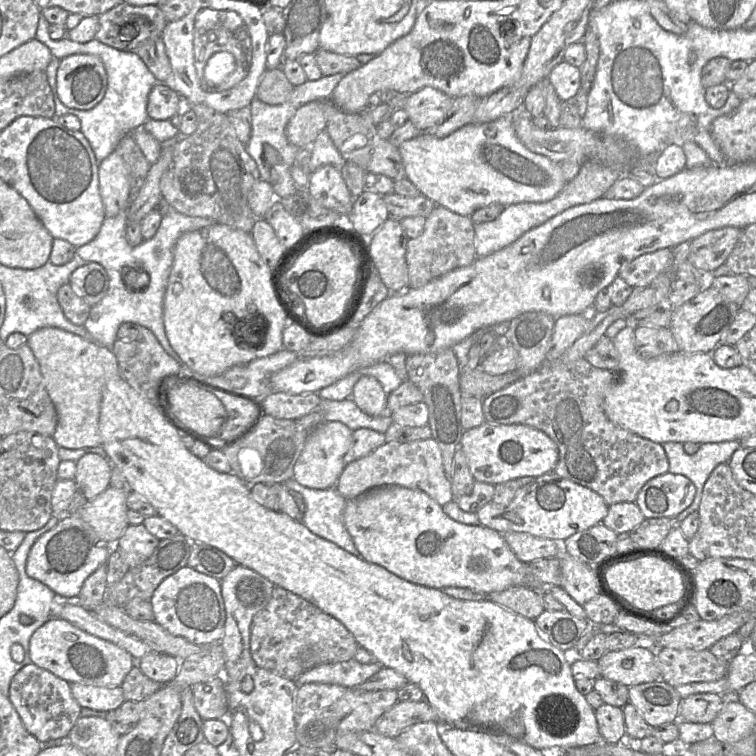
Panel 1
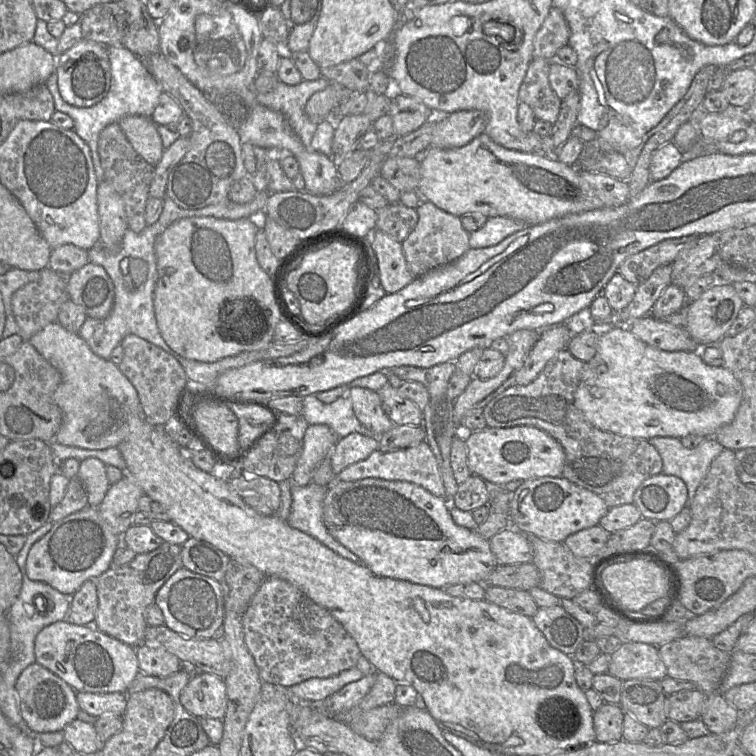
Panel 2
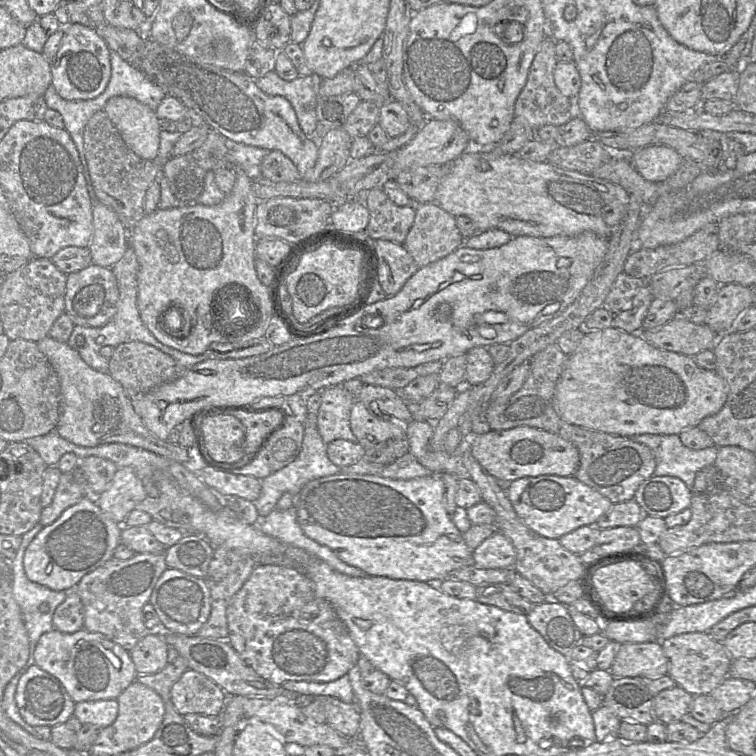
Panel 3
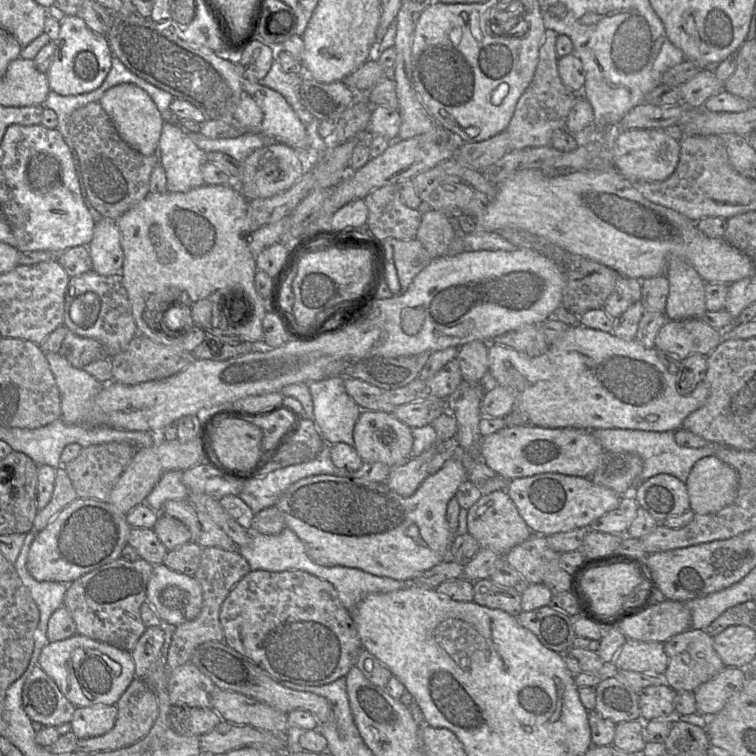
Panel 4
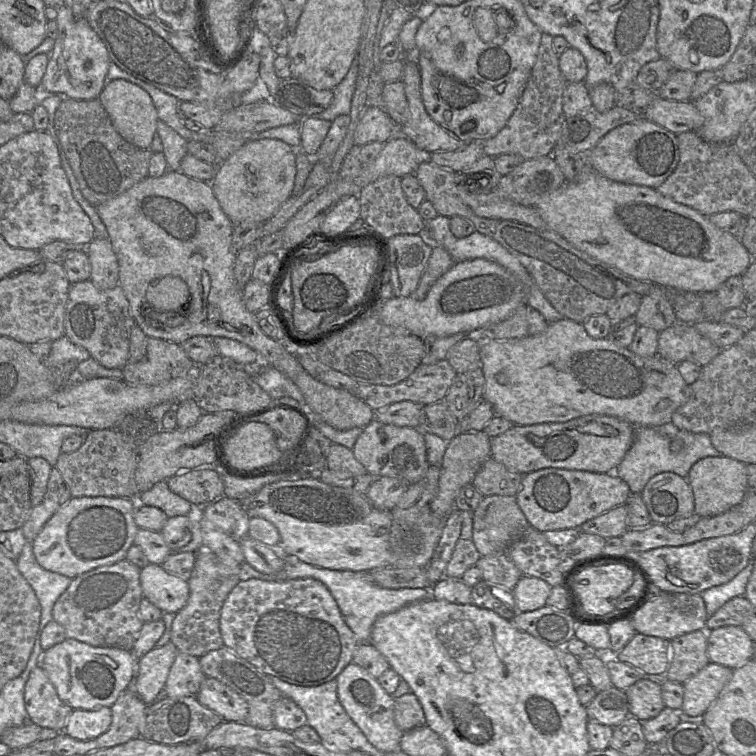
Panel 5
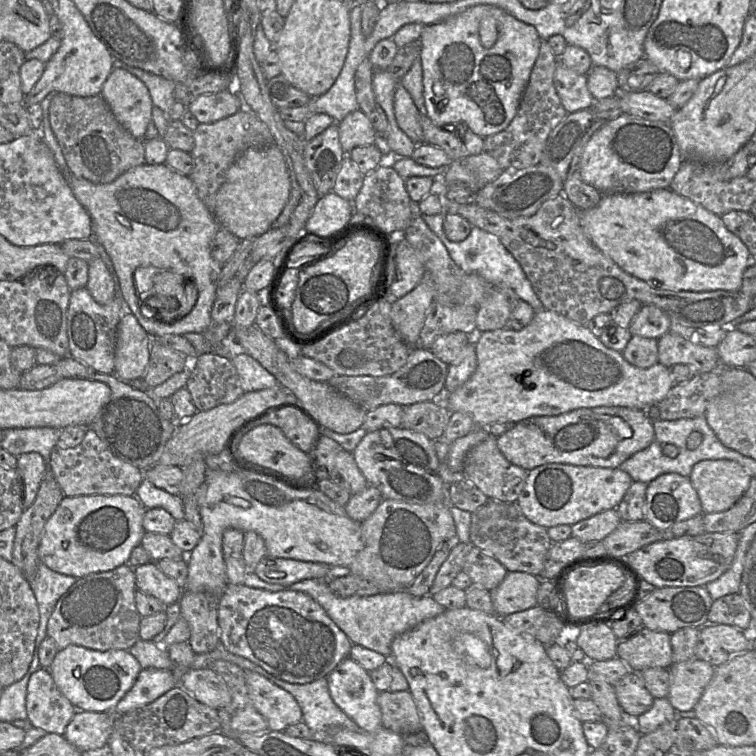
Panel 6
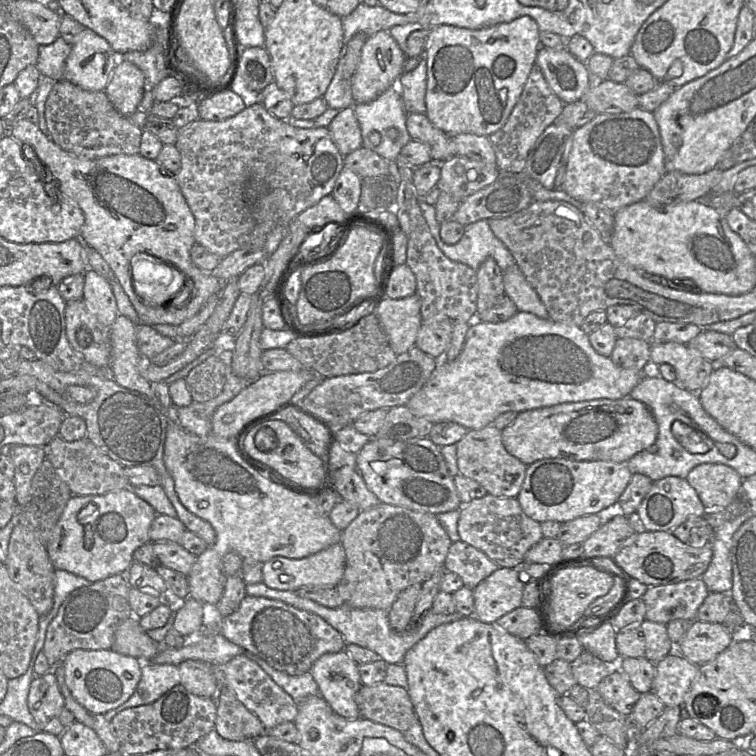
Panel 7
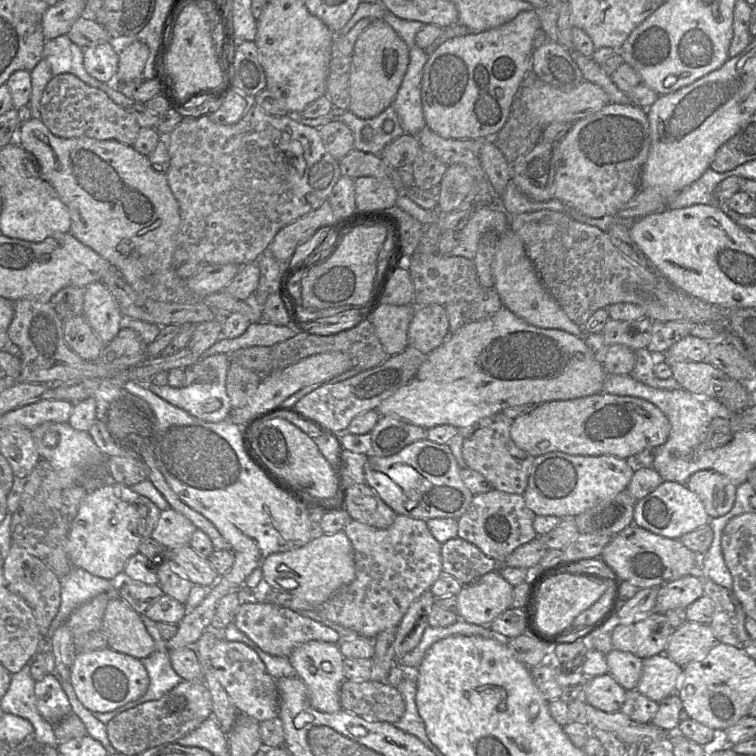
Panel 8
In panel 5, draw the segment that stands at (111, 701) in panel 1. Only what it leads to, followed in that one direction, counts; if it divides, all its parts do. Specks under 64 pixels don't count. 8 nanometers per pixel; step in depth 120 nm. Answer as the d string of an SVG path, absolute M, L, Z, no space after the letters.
M111 707L93 710L75 709L69 715L63 732L74 739L91 740L105 733L111 722Z

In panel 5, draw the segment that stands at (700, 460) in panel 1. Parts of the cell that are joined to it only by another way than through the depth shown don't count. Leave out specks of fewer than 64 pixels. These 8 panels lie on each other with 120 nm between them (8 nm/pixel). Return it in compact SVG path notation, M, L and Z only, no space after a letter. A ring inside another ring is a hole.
M671 422L658 427L634 427L634 430L630 449L614 470L614 473L628 484L631 494L641 494L647 482L659 473L673 472L686 479L691 467L700 459L723 456L712 445L709 434L691 433L677 428ZM671 440L683 441L679 452L674 453L670 450Z

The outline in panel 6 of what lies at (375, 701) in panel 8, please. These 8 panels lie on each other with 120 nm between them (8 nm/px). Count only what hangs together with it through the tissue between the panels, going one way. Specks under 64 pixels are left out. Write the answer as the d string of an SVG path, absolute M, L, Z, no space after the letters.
M409 691L379 692L377 703L381 710L383 728L403 737L422 730L418 709Z

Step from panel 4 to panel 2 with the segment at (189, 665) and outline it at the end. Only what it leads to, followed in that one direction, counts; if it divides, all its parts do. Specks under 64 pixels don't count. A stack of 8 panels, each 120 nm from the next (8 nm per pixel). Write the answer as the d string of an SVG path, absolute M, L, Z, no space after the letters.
M194 673L180 693L180 702L197 718L222 720L227 708L225 681L212 673Z

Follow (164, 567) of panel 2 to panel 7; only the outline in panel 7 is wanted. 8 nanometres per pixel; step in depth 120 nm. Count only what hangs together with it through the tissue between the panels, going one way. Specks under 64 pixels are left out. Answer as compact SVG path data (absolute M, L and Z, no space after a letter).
M115 574L72 591L62 602L57 615L48 625L43 652L52 666L76 649L104 650L112 648L119 624L134 616L129 604L131 586L127 574Z

